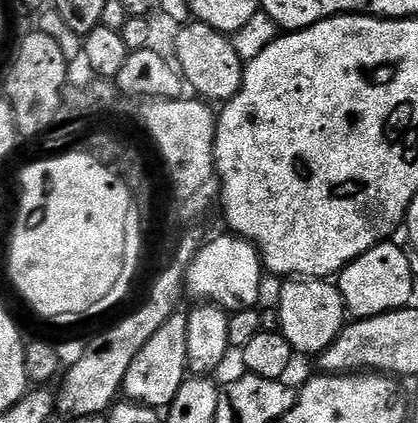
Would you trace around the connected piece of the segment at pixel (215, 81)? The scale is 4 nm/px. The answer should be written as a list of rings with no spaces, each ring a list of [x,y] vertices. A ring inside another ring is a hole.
[[[189,21],[179,28],[176,35],[176,59],[178,68],[185,84],[192,87],[201,100],[212,105],[223,105],[240,91],[244,80],[245,60],[234,53],[231,38],[225,32],[214,29],[199,21]]]

